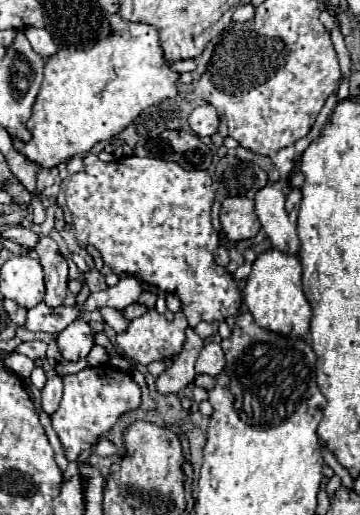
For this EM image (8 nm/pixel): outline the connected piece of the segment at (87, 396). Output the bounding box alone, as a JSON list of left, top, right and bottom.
[51,363,141,461]

